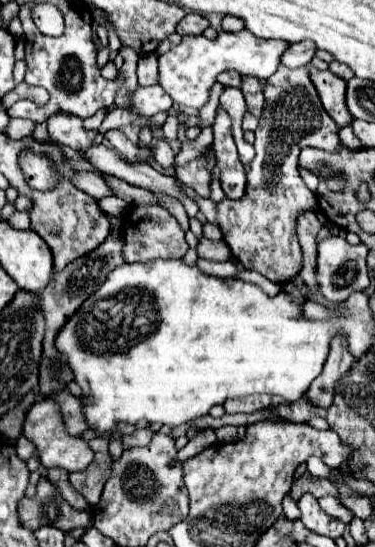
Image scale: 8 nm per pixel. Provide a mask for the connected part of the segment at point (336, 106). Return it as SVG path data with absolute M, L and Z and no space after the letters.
M311 66L311 80L319 92L319 98L327 110L327 114L337 122L339 128L349 126L353 122L353 116L349 114L347 106L345 106L345 88L347 82L339 76L335 76L333 72L325 70L315 70Z

